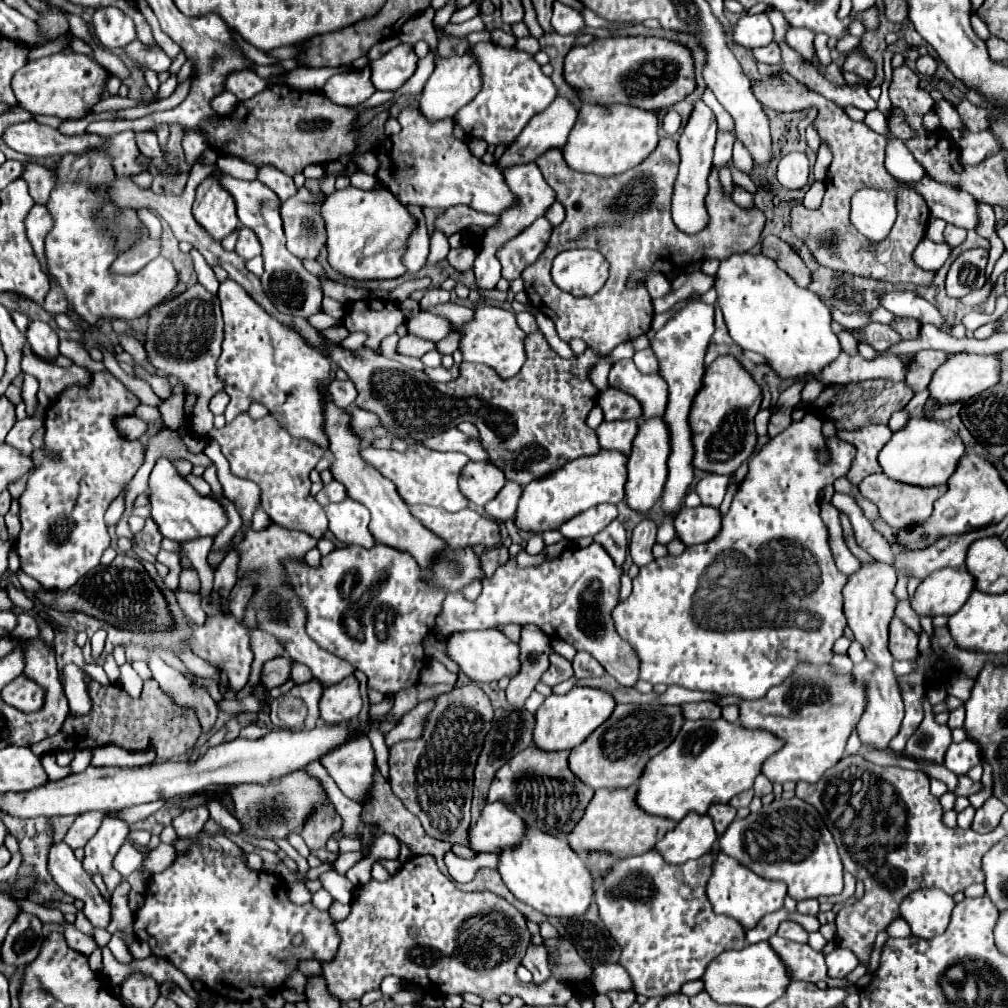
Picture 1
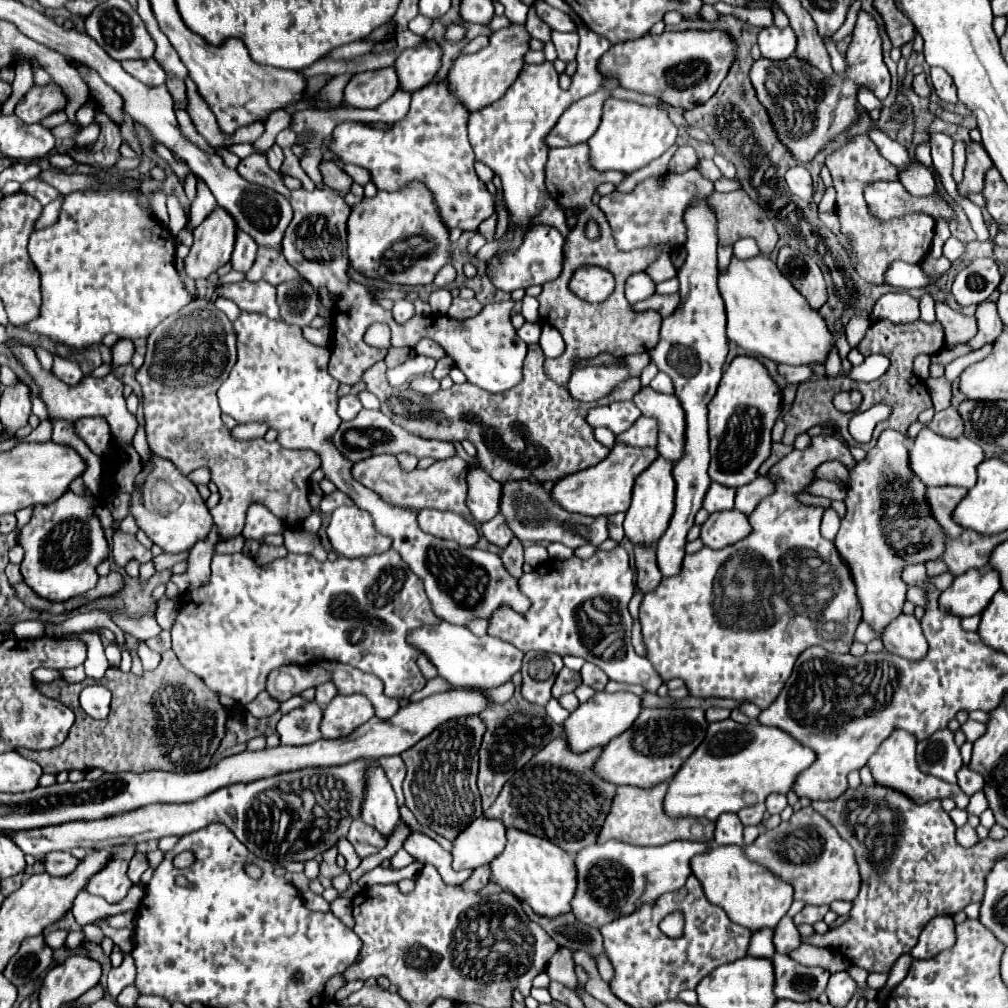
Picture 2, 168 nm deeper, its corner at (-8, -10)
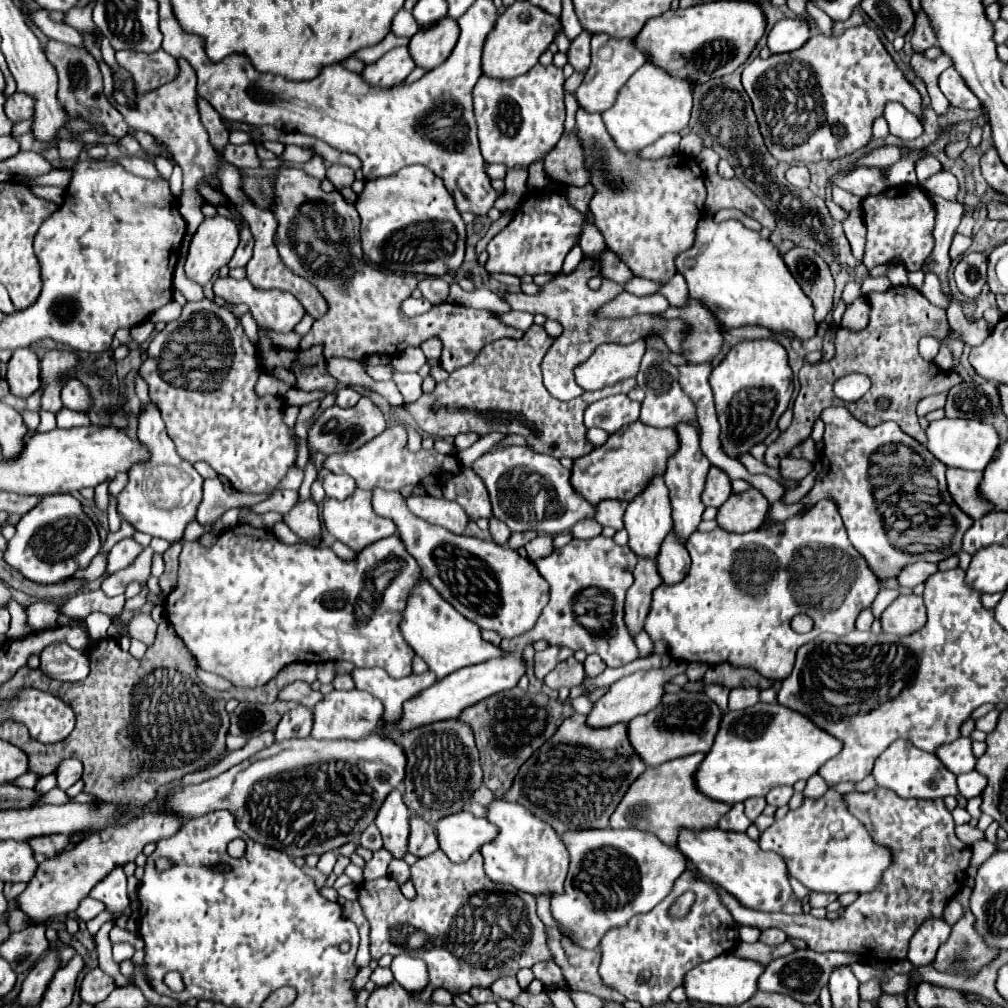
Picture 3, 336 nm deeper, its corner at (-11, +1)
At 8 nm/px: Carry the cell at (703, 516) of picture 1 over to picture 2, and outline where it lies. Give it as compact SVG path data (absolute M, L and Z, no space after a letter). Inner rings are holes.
M737 510L715 512L701 524L701 540L709 548L725 548L751 532L747 516Z

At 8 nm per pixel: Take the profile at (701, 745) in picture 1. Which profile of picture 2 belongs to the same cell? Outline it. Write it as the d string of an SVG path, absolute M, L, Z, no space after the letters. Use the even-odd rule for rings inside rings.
M723 720L709 724L705 740L681 764L669 780L663 812L673 818L717 820L723 812L739 812L745 806L761 804L771 792L787 794L801 770L811 766L815 754L795 738L759 722L737 724Z

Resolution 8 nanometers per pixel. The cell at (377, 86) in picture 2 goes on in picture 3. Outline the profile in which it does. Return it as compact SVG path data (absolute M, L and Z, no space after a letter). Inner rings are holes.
M396 47L388 51L382 59L378 59L372 65L366 65L364 77L370 85L380 85L380 87L390 87L402 83L412 71L414 71L414 61L408 53L408 47Z

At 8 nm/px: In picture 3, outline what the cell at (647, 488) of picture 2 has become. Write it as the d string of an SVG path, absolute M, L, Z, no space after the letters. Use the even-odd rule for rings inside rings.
M662 477L652 479L652 483L646 487L644 493L640 493L634 501L628 503L628 509L624 513L624 529L628 531L628 547L644 559L656 559L660 545L672 531L672 507L668 497L668 487Z

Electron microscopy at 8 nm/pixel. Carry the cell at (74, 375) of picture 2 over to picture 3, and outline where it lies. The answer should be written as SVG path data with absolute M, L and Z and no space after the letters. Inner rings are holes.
M68 379L64 383L62 389L62 401L68 409L72 411L82 411L88 413L88 409L92 407L92 397L90 397L90 389L78 381L78 379Z

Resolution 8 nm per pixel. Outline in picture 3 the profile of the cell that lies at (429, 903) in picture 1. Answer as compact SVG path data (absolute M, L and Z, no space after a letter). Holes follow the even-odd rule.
M442 851L422 857L412 865L412 883L416 887L416 899L406 899L392 877L376 881L364 881L358 889L360 905L370 921L370 955L380 959L382 955L400 955L402 947L408 955L420 957L428 963L430 985L418 993L422 999L430 999L436 987L444 987L456 995L470 991L474 985L490 987L500 977L512 977L522 967L532 967L538 961L550 961L552 955L546 945L546 927L536 915L536 899L530 893L518 891L512 885L500 885L486 877L482 869L482 855L474 853L466 863L452 863Z

